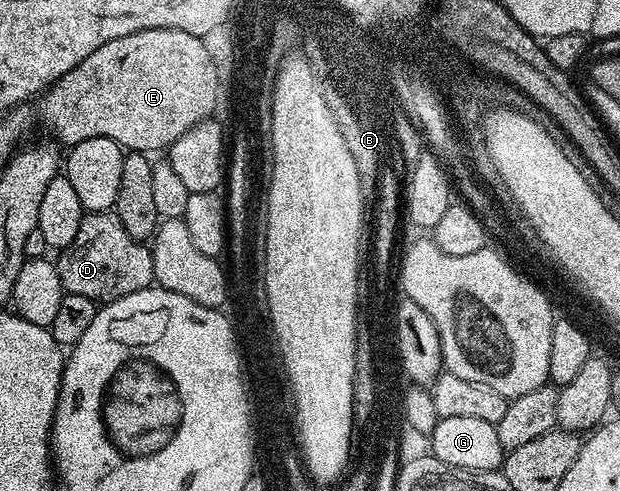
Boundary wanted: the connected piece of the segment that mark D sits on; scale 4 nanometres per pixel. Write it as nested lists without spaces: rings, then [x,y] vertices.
[[[114,211],[84,212],[81,227],[77,227],[77,235],[73,238],[73,243],[58,254],[57,264],[64,293],[85,295],[85,299],[93,299],[97,303],[116,301],[125,295],[133,295],[133,291],[152,288],[155,280],[150,248],[144,242],[133,239],[129,231],[125,231],[125,226],[121,224],[121,219],[117,219]]]

